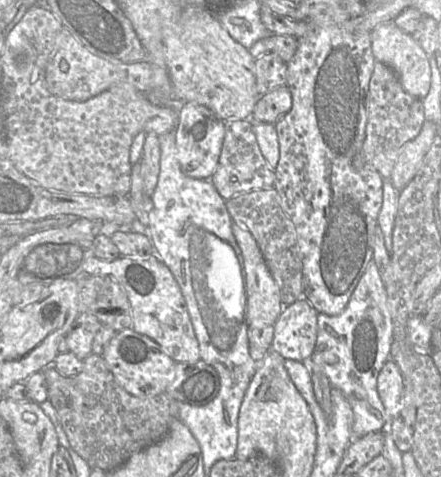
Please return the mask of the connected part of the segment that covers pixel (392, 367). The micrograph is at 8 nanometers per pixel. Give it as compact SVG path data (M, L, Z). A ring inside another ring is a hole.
M387 360L377 378L377 392L388 419L393 419L401 409L403 378L398 366Z

